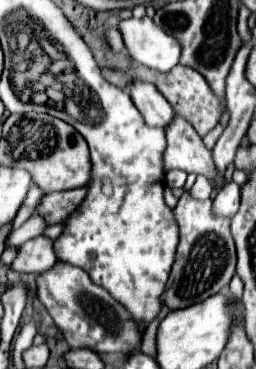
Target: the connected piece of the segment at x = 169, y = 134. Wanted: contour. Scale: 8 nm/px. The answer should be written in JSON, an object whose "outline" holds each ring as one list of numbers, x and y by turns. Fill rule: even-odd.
{"outline":[[174,116,172,124,166,128,166,150,164,150,164,170,180,168,184,172,204,174,210,182,216,184,216,188,222,188,226,184,224,178,218,176,212,152,204,146,198,132,188,124,184,118]]}

